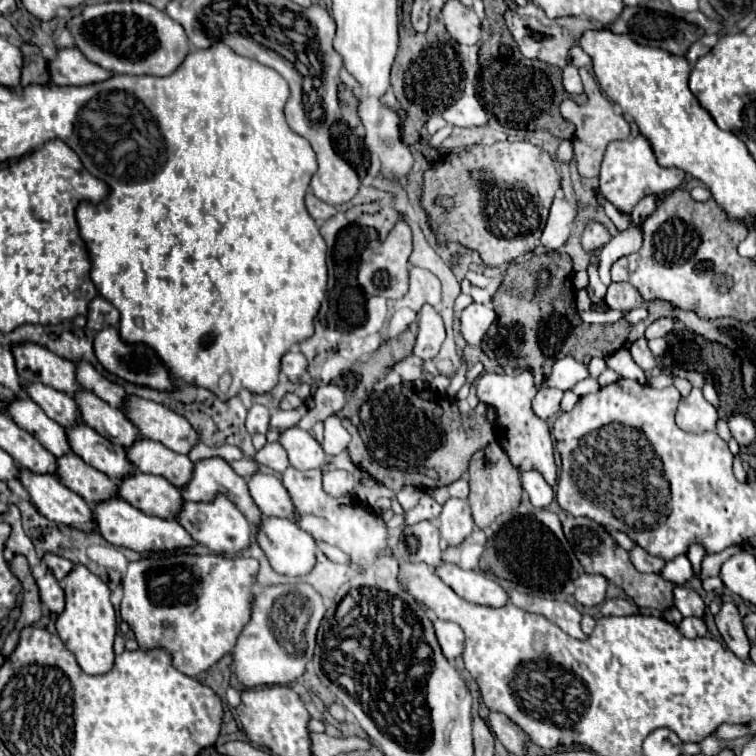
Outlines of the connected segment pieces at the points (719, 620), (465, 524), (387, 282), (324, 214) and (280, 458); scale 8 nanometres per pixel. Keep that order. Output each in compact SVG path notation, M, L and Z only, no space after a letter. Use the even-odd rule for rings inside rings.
M721 603L719 613L715 615L715 623L719 627L721 637L725 639L727 647L743 661L749 661L749 639L741 621L741 615L735 603Z
M449 499L443 505L443 511L439 515L439 531L441 531L441 537L445 539L445 543L449 543L449 545L463 543L473 531L469 503L461 501L461 499Z
M399 221L393 231L389 233L389 237L379 245L377 253L375 249L367 249L361 257L361 265L359 265L359 273L357 273L357 281L363 287L363 291L367 293L367 297L371 295L379 295L385 299L399 299L407 293L409 289L409 255L413 249L413 241L411 241L411 229L405 221Z
M307 193L305 195L305 205L307 205L307 211L309 215L315 219L315 221L327 221L329 217L335 215L335 207L317 199L313 193Z
M267 443L261 451L257 451L257 461L259 463L267 463L269 467L273 467L275 471L283 473L289 467L289 459L287 459L287 451L278 443Z

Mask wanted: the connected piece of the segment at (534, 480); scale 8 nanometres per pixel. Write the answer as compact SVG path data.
M537 471L521 473L521 483L533 507L547 507L553 501L553 489L545 483L545 479L541 479L541 475L537 475Z

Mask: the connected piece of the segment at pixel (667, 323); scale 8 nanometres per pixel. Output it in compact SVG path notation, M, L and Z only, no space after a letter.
M659 317L659 319L655 319L649 327L647 327L647 331L645 331L645 339L647 341L651 341L651 339L657 339L657 337L665 337L669 331L673 331L677 325L671 321L671 319L667 319L667 317Z

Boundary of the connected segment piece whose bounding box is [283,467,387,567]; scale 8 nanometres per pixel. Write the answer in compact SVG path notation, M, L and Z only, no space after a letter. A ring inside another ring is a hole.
M289 467L283 473L283 485L293 497L293 503L301 515L299 527L307 533L311 533L315 539L327 541L335 547L339 547L351 563L357 563L359 567L375 561L387 547L387 527L381 515L371 513L369 507L355 497L341 497L333 499L327 495L321 487L321 471L311 469L311 471L299 471Z

